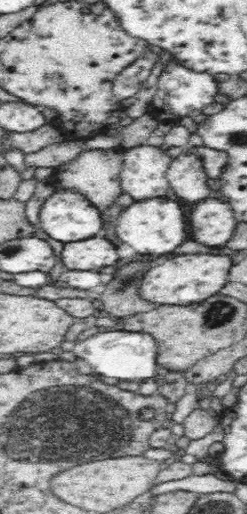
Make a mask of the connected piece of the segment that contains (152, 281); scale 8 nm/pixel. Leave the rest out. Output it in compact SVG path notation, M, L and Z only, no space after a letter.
M179 255L175 259L165 261L163 265L151 267L139 285L141 299L159 305L189 305L201 303L209 295L219 293L219 289L227 283L227 271L231 267L231 259L227 255Z

